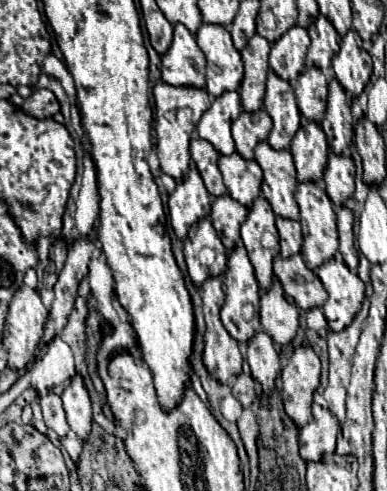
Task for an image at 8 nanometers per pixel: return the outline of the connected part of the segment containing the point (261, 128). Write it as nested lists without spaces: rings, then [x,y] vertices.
[[[263,107],[255,113],[243,111],[233,121],[233,139],[237,153],[245,159],[253,159],[253,147],[259,141],[265,141],[269,131],[271,131],[271,117]]]

